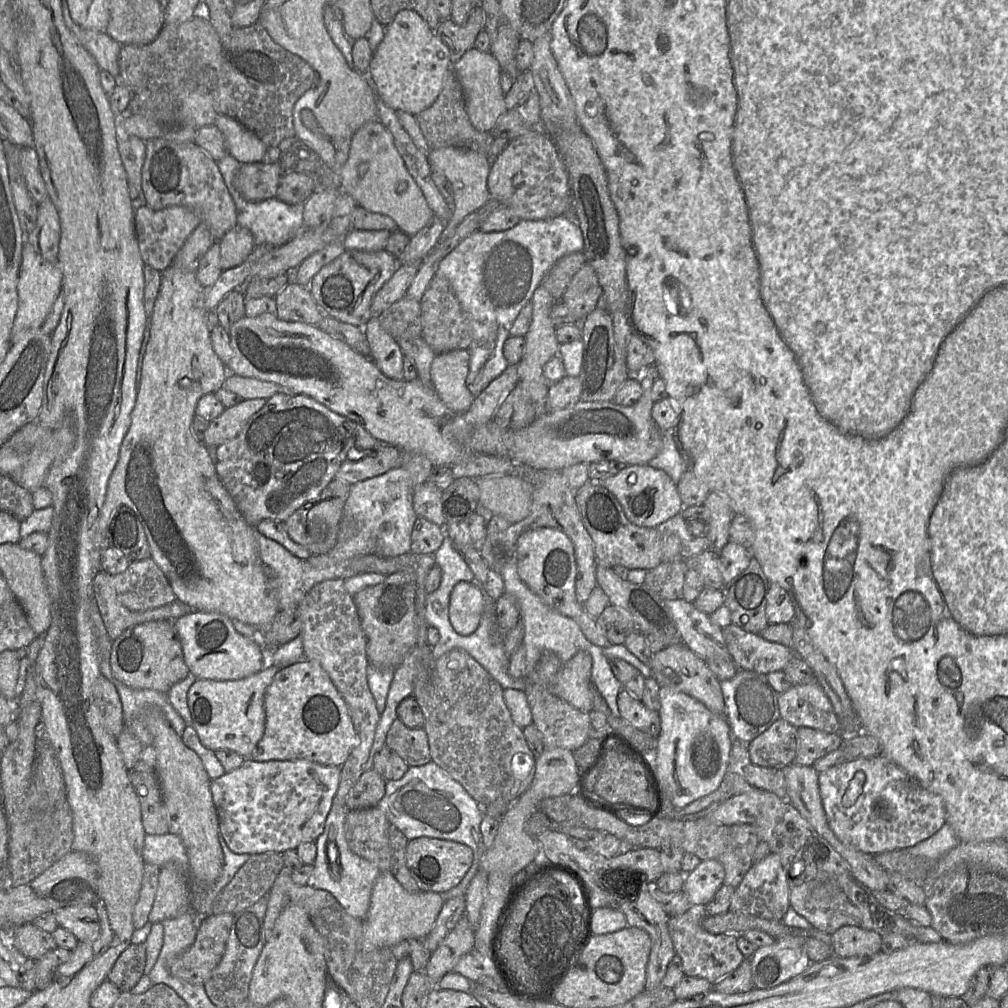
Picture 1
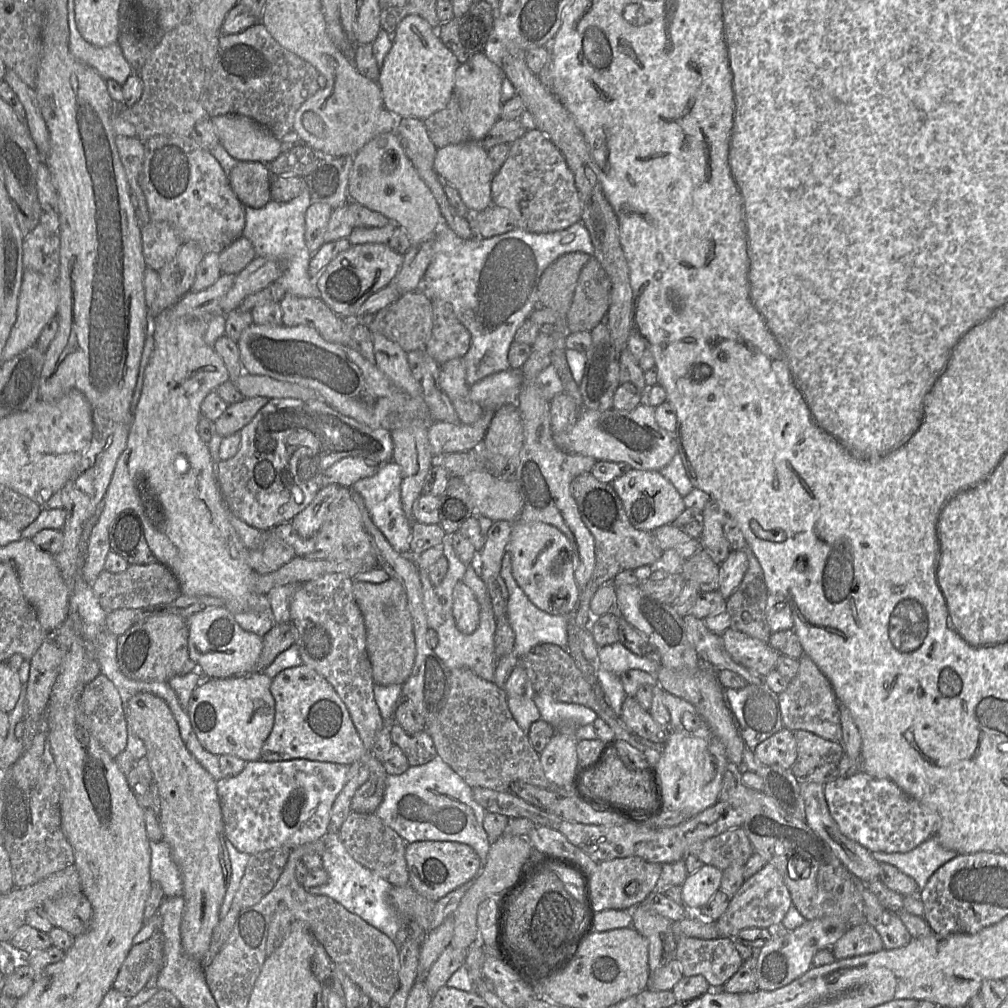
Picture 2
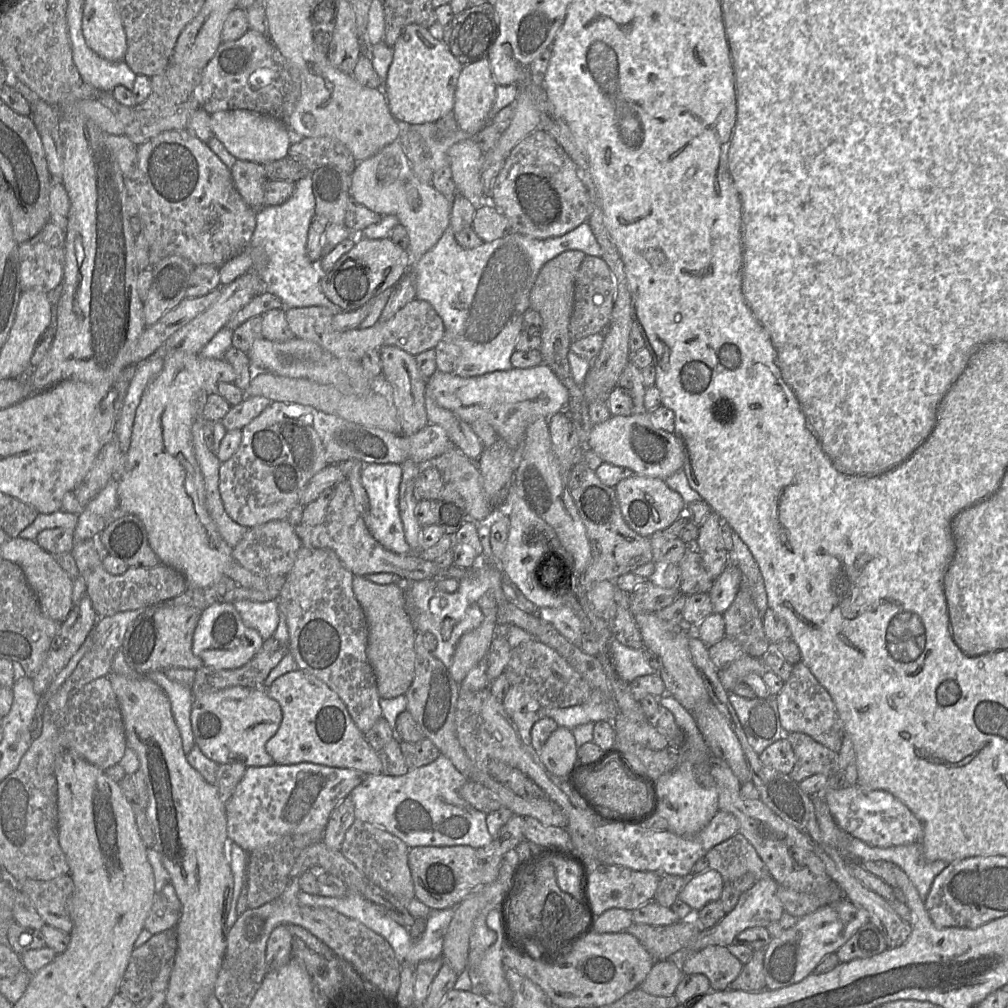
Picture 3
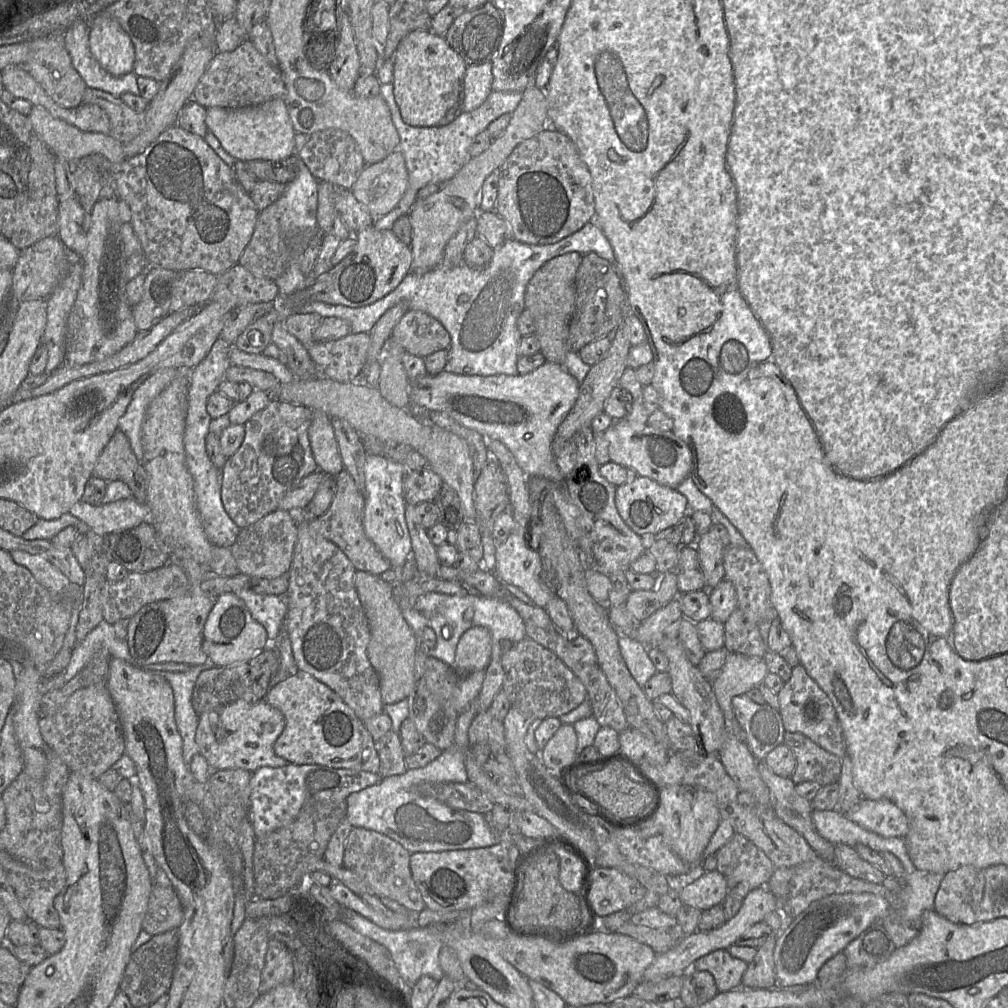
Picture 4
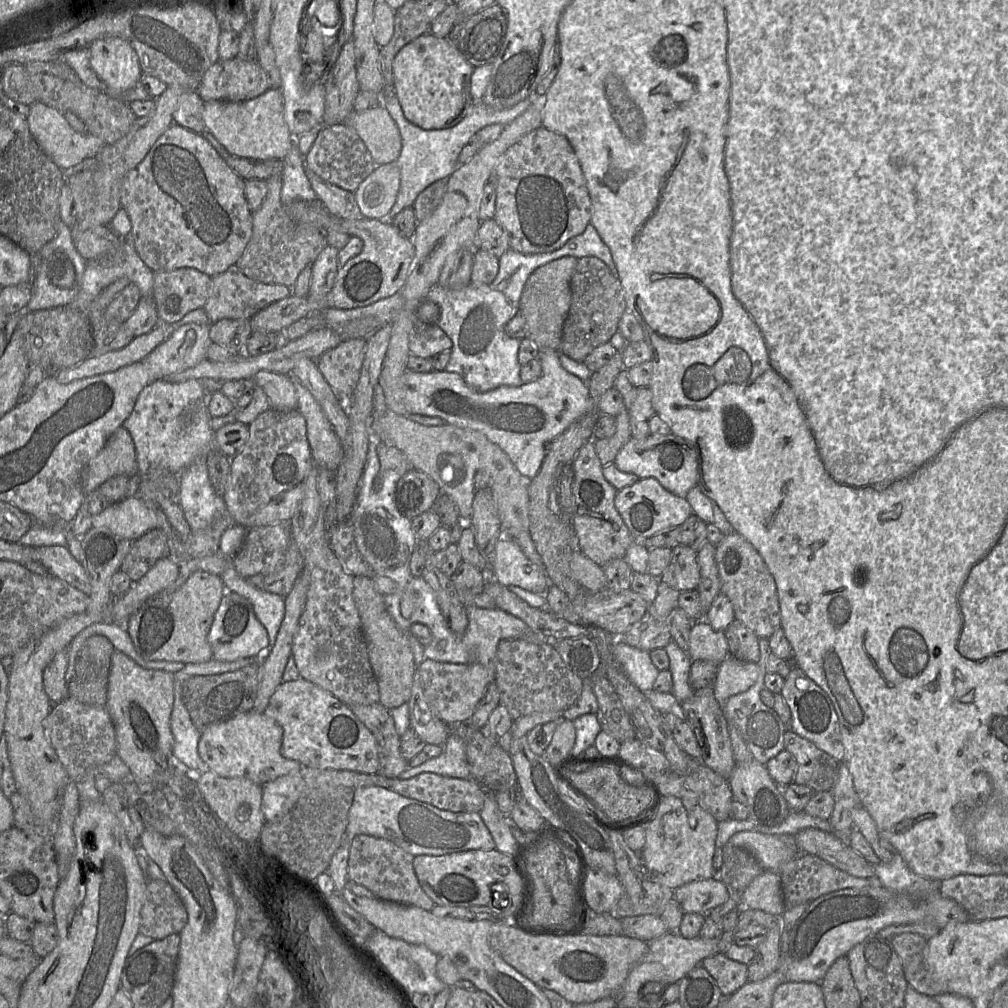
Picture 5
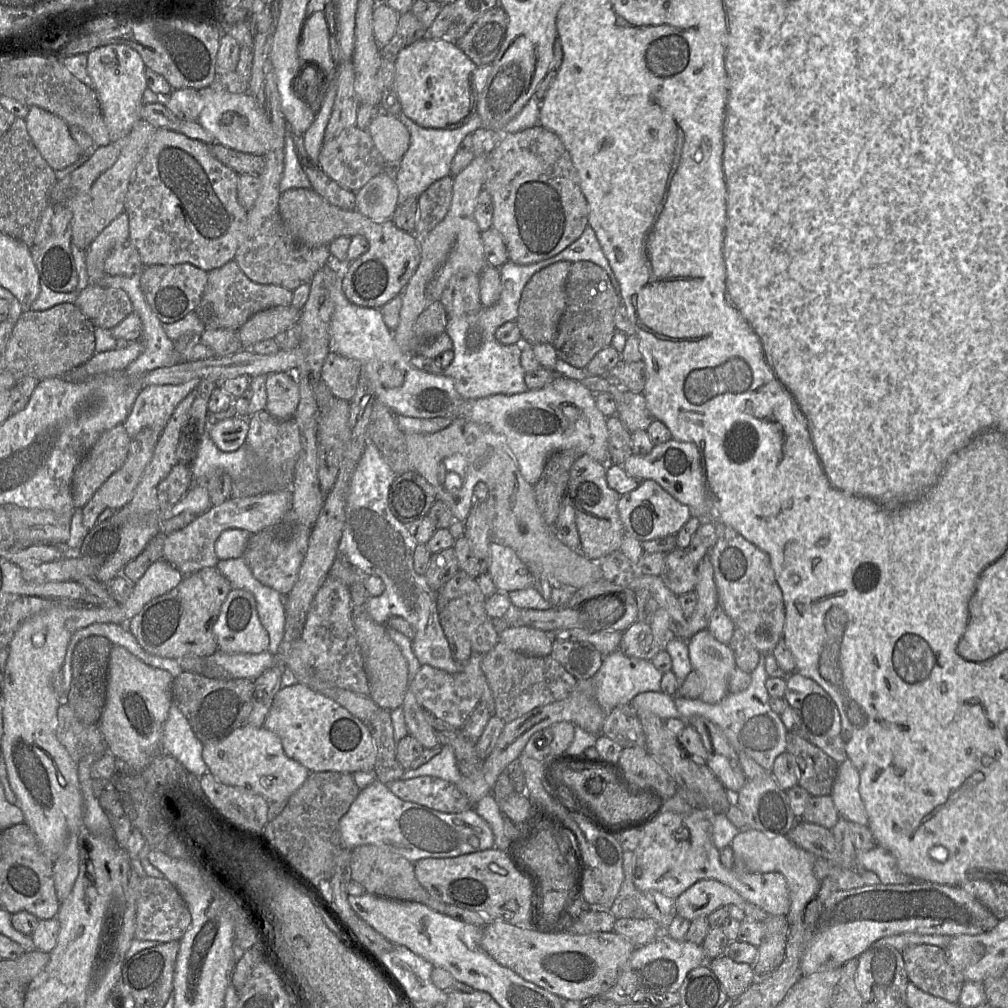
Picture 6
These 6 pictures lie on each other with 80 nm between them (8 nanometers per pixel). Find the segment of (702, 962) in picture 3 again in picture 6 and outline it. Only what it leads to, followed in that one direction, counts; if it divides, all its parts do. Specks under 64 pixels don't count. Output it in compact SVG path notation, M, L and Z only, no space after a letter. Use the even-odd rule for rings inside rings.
M727 955L707 961L708 966L722 984L727 998L735 998L756 980L753 965L737 963Z

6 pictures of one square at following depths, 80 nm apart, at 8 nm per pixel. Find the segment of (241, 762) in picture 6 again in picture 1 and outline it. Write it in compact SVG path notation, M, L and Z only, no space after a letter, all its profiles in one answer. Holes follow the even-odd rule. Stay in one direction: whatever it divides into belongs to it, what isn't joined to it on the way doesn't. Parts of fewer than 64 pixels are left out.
M268 664L259 672L239 680L198 679L187 695L192 728L203 746L217 751L229 749L248 759L265 731L264 695L279 667Z

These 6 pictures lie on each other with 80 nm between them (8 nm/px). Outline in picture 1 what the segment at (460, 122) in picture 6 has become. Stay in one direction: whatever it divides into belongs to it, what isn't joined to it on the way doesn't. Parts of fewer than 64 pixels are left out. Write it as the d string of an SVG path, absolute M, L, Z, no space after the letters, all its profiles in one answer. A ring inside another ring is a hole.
M401 10L393 22L385 27L385 35L370 63L368 74L364 75L373 87L376 96L395 111L404 111L417 116L429 108L440 94L447 72L452 68L450 52L444 42L415 11Z

